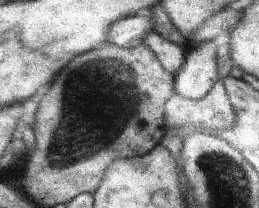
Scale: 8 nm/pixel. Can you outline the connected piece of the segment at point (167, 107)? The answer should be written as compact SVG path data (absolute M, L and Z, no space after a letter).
M218 81L218 83L214 83L214 86L204 97L200 97L200 99L186 99L186 97L180 97L178 94L174 94L173 97L170 97L168 101L165 101L163 106L164 111L166 111L166 115L164 115L164 127L166 131L176 131L176 129L200 129L200 125L202 127L206 127L206 129L210 129L210 134L212 134L212 129L222 129L222 127L230 127L232 125L232 121L234 121L234 111L232 111L232 105L230 105L230 101L228 101L228 95L225 91L225 86L222 85L222 81Z

